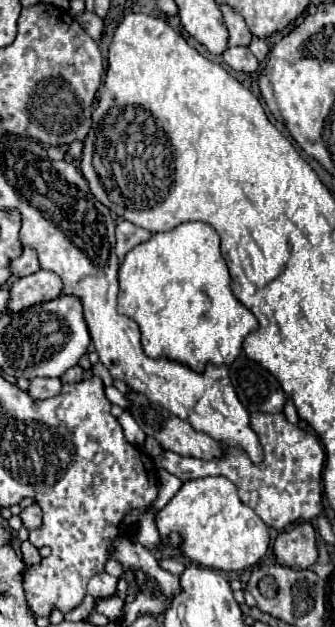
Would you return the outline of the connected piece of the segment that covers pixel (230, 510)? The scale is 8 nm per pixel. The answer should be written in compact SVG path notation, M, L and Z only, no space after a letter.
M202 477L186 481L170 503L158 513L156 527L162 539L172 531L180 533L182 553L190 561L218 571L246 569L258 563L270 545L268 527L248 505L240 501L236 495L236 485L226 477Z

